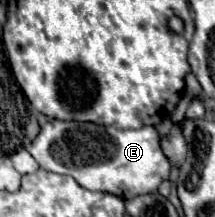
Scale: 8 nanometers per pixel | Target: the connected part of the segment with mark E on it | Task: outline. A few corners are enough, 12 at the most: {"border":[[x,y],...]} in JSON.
{"border":[[54,119],[30,155],[124,201],[158,191],[170,161],[154,127]]}

